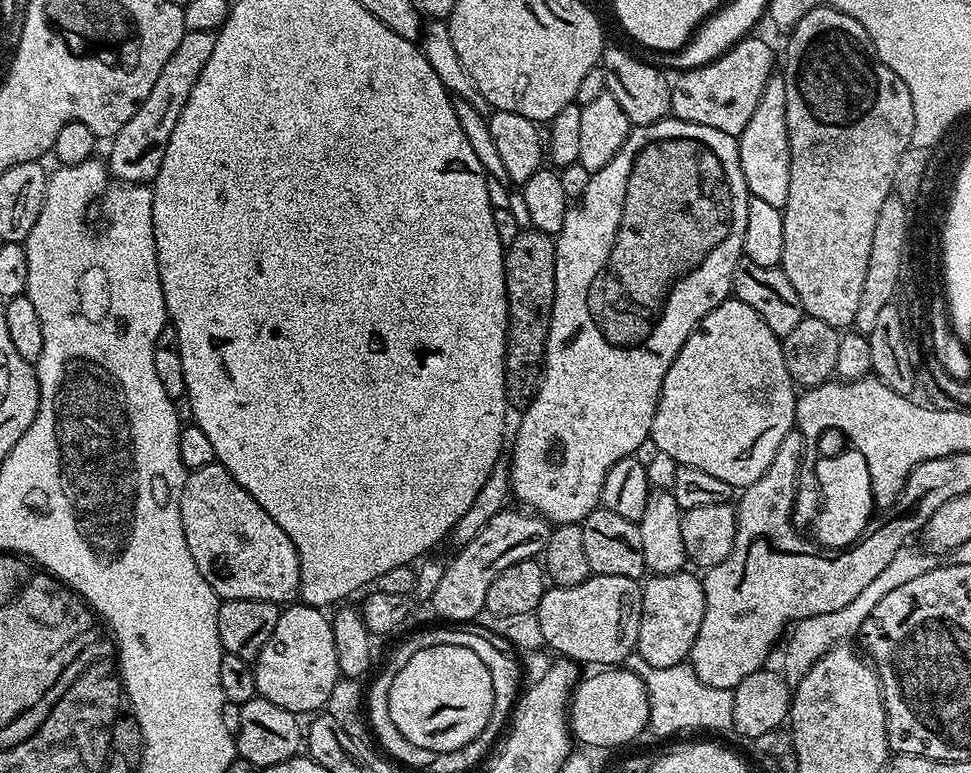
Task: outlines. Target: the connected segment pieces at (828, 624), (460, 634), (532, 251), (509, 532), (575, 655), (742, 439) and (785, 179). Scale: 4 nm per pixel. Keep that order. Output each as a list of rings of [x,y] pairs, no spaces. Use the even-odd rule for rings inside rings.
[[[912,547],[900,548],[898,554],[894,554],[893,560],[884,567],[882,574],[878,574],[878,578],[874,578],[874,582],[867,584],[863,588],[862,594],[858,594],[858,598],[854,598],[854,602],[842,606],[842,610],[830,610],[830,614],[818,614],[805,620],[796,621],[791,629],[792,637],[790,637],[790,632],[787,637],[788,645],[784,648],[782,672],[789,681],[801,680],[806,674],[806,670],[810,670],[814,661],[822,658],[822,654],[826,654],[837,644],[847,641],[851,632],[852,635],[859,633],[862,622],[866,622],[870,610],[874,610],[874,606],[878,606],[878,602],[882,602],[882,598],[886,598],[886,594],[890,594],[890,590],[898,590],[898,586],[910,582],[910,578],[918,578],[918,574],[926,574],[931,568],[937,567],[938,560],[933,553],[921,550],[919,547],[917,547],[918,549]]]
[[[440,626],[444,628],[420,628],[417,632],[412,632],[392,653],[388,656],[388,661],[380,668],[380,673],[372,680],[372,685],[366,688],[366,723],[371,729],[373,737],[384,736],[384,740],[388,740],[388,746],[384,749],[387,752],[390,748],[396,748],[398,752],[398,734],[400,731],[394,726],[394,722],[390,718],[390,706],[388,705],[388,695],[390,694],[390,686],[394,682],[394,678],[398,674],[398,670],[402,670],[402,666],[406,666],[406,662],[420,648],[429,648],[430,646],[438,646],[445,644],[446,646],[466,646],[466,650],[478,654],[478,658],[486,666],[486,670],[490,670],[490,686],[494,692],[494,705],[496,706],[496,728],[502,733],[505,731],[506,725],[511,717],[512,709],[516,706],[516,701],[521,695],[520,688],[520,668],[516,665],[516,660],[511,656],[513,653],[507,647],[501,646],[491,635],[483,636],[480,632],[463,632],[460,626]]]
[[[522,230],[504,249],[504,281],[506,282],[506,298],[508,299],[508,341],[504,351],[504,399],[508,401],[513,409],[523,410],[527,408],[528,403],[536,397],[537,390],[540,389],[540,382],[544,370],[544,351],[546,342],[550,334],[550,318],[554,310],[554,294],[556,293],[556,241],[553,237],[544,232],[535,230]]]
[[[512,506],[494,514],[478,535],[470,538],[470,542],[459,545],[456,557],[447,561],[442,582],[438,582],[438,590],[434,590],[430,607],[441,616],[444,622],[464,622],[472,620],[479,612],[485,611],[486,590],[490,590],[490,582],[506,570],[506,566],[514,566],[523,560],[539,557],[545,551],[547,540],[553,529],[549,521],[532,510],[515,512]]]
[[[590,575],[584,582],[578,585],[562,587],[549,587],[542,594],[540,604],[536,607],[536,617],[538,618],[538,626],[542,626],[542,638],[545,645],[550,649],[553,648],[556,654],[569,660],[576,661],[577,665],[596,664],[592,666],[620,666],[627,661],[628,657],[633,655],[636,647],[636,639],[638,638],[638,626],[642,622],[642,594],[640,593],[641,585],[630,578],[614,578],[613,576],[593,576]]]
[[[729,298],[723,300],[718,306],[714,306],[714,310],[710,310],[710,314],[706,314],[706,318],[702,318],[702,322],[690,334],[690,338],[686,338],[682,350],[678,350],[678,358],[674,358],[674,362],[662,382],[660,401],[654,414],[650,440],[653,445],[656,443],[655,451],[670,454],[670,458],[674,458],[677,465],[703,470],[706,474],[721,479],[733,488],[745,488],[757,481],[762,474],[766,474],[770,462],[774,462],[774,454],[778,454],[778,446],[782,446],[782,438],[786,438],[786,434],[793,431],[796,422],[797,395],[797,385],[792,383],[790,370],[786,370],[781,337],[776,336],[774,330],[770,330],[770,326],[766,326],[766,322],[762,322],[762,318],[758,318],[755,310],[750,310],[750,306],[746,306],[746,302]]]
[[[773,74],[766,82],[766,90],[758,106],[754,106],[754,114],[750,114],[750,122],[746,122],[746,130],[742,130],[738,143],[740,145],[740,165],[742,174],[746,178],[749,197],[757,196],[762,198],[762,202],[783,210],[790,198],[790,142],[786,126],[786,82],[783,75]]]

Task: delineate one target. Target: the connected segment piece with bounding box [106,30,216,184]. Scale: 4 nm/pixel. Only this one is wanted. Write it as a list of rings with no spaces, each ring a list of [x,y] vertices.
[[[185,31],[182,42],[178,42],[166,66],[162,66],[162,74],[158,74],[150,94],[146,94],[142,106],[134,110],[134,118],[130,118],[130,122],[126,122],[126,126],[111,137],[112,149],[106,155],[106,163],[115,179],[124,184],[148,184],[156,179],[170,134],[174,134],[178,114],[182,114],[182,106],[186,106],[186,98],[190,98],[190,90],[194,90],[194,82],[198,82],[198,74],[202,74],[210,54],[214,54],[215,41],[215,31]]]

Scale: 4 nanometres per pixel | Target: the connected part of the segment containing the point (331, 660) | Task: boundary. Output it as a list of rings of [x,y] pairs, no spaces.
[[[303,602],[285,607],[278,618],[278,626],[274,626],[274,634],[270,634],[266,646],[256,655],[256,691],[274,702],[274,706],[282,706],[282,710],[297,714],[319,713],[342,676],[334,650],[332,622],[323,615],[321,609]]]

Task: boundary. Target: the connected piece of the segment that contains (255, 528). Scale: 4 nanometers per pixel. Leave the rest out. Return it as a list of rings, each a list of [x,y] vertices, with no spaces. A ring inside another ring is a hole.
[[[213,462],[185,475],[180,513],[190,558],[221,600],[265,600],[284,606],[297,599],[300,563],[294,542],[223,466]]]

